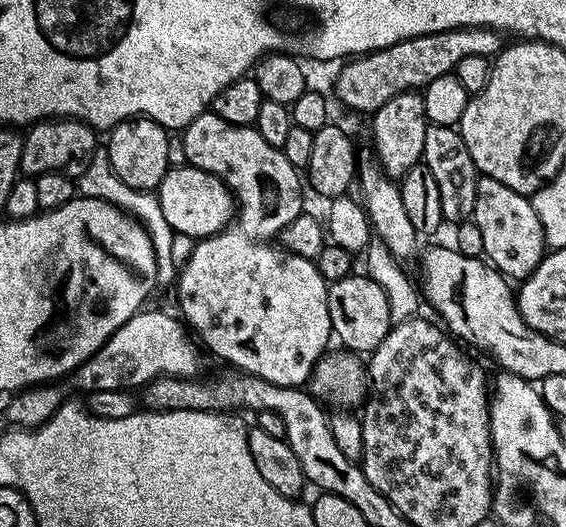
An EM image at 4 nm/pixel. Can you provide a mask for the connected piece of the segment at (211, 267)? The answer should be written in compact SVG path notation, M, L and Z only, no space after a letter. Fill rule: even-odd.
M210 110L193 118L190 126L182 129L181 135L187 164L221 178L221 182L230 188L237 205L231 223L217 234L202 237L178 269L182 319L199 340L203 339L204 346L232 369L265 378L265 382L273 382L277 386L298 388L306 385L316 362L328 351L330 344L327 343L333 340L327 301L329 280L320 274L316 261L306 260L282 246L274 248L271 245L271 239L274 236L276 239L289 222L304 215L305 184L300 169L285 158L282 148L269 146L254 126L230 124L225 122L225 118L217 118L217 114Z

